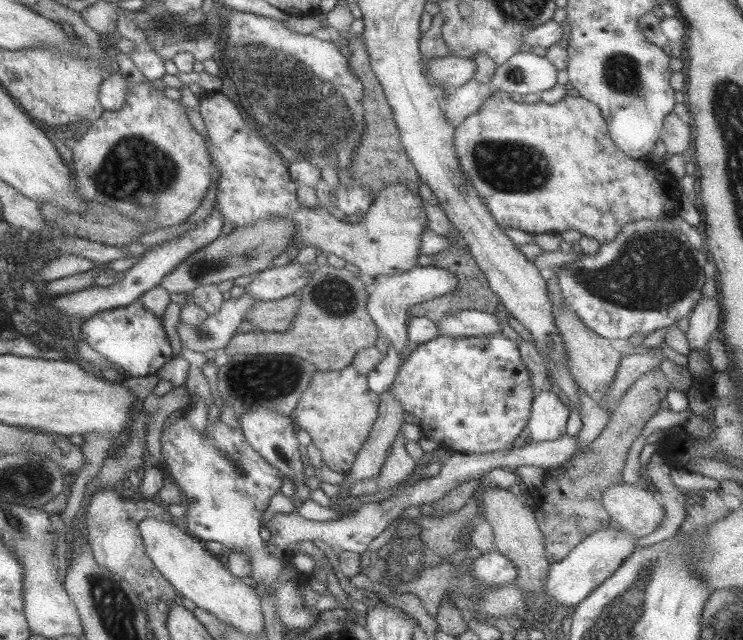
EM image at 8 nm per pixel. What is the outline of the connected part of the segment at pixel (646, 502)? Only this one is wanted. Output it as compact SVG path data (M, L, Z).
M613 484L613 486L609 486L607 490L601 492L599 501L601 501L601 505L603 505L610 518L615 520L623 530L627 530L633 538L647 536L663 520L663 507L655 501L651 491L638 484Z

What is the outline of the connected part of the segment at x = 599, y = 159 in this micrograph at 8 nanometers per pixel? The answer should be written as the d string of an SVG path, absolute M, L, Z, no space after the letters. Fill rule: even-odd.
M503 90L493 91L491 97L485 99L483 104L475 111L475 114L469 114L460 120L454 126L454 145L455 156L460 165L460 172L466 177L471 184L476 196L481 200L486 212L493 218L493 221L504 229L518 228L532 236L545 233L562 233L564 230L577 230L582 236L597 240L600 245L612 242L615 236L620 233L621 227L635 220L655 220L663 217L669 217L672 213L677 212L680 208L678 202L681 192L677 182L667 175L664 165L661 164L658 169L649 159L637 159L627 156L621 152L609 137L608 128L605 119L601 116L600 110L596 104L581 98L581 96L565 95L561 100L553 104L545 104L541 101L536 103L521 103L514 96Z

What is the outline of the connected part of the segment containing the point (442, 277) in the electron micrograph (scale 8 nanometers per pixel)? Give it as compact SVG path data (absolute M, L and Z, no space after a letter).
M415 265L409 268L407 272L393 274L393 276L373 276L374 283L369 285L369 296L367 296L367 311L375 327L381 332L381 335L393 344L395 352L399 354L402 362L409 358L407 354L407 308L413 307L423 301L433 300L437 296L449 294L456 288L457 277L453 273L433 265L419 266Z

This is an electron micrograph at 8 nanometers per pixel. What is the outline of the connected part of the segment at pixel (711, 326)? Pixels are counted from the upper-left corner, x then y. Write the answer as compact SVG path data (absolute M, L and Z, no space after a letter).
M717 295L710 298L699 298L688 318L689 328L684 332L690 350L705 350L707 340L712 332L719 328L721 309Z

